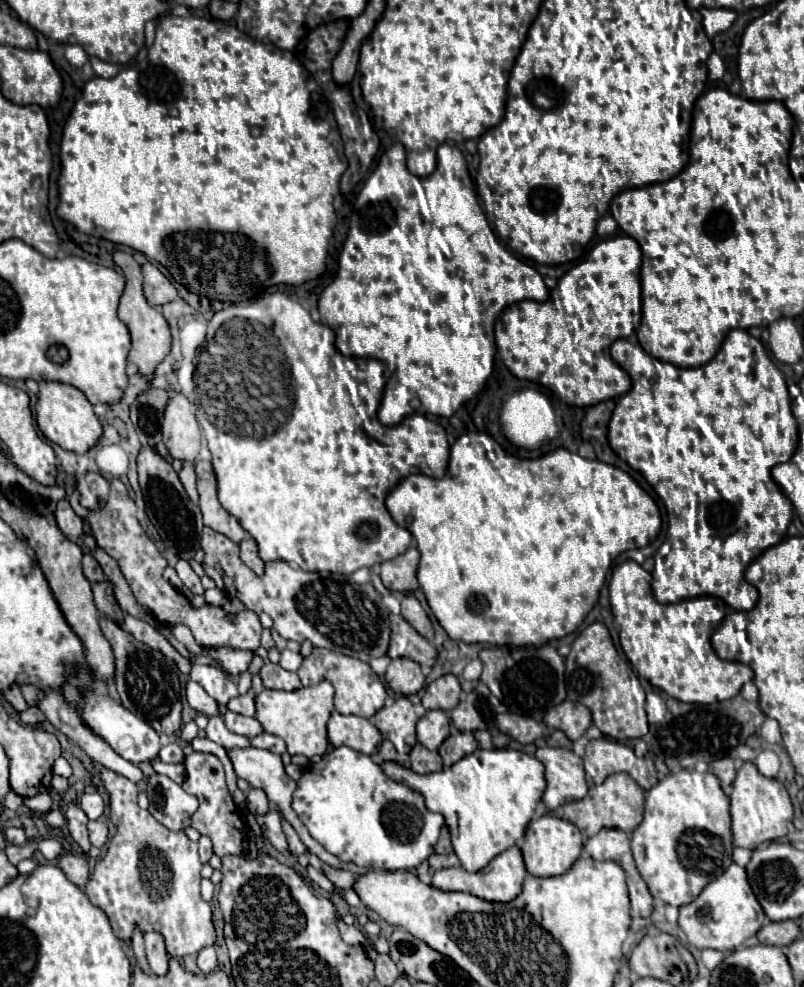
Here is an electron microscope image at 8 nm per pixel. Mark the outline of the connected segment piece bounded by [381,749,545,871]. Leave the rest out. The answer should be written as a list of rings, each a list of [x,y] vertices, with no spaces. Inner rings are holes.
[[[477,749],[451,767],[425,775],[393,761],[385,761],[381,767],[387,777],[421,793],[429,811],[441,811],[441,799],[457,811],[459,831],[453,839],[453,849],[467,871],[483,869],[495,855],[523,839],[535,805],[545,791],[543,765],[535,757],[513,749]]]

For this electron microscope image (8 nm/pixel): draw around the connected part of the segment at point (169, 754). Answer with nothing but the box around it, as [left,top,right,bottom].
[159,743,185,763]

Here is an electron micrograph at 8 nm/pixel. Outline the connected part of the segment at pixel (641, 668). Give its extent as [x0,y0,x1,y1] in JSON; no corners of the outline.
[609,561,753,705]

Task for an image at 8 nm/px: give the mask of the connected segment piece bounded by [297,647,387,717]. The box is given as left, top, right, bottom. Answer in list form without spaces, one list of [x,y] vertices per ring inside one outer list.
[[[315,647],[313,653],[303,659],[297,675],[303,685],[315,685],[319,681],[329,681],[335,687],[335,709],[343,715],[371,717],[383,707],[385,697],[387,697],[385,685],[381,683],[377,673],[373,673],[373,669],[367,663],[355,657],[339,655],[327,649],[319,649],[319,647]]]

